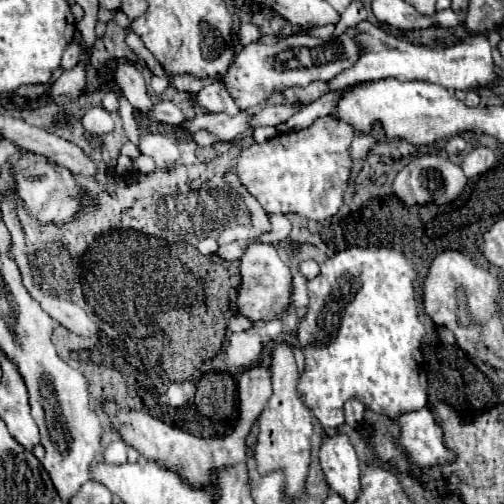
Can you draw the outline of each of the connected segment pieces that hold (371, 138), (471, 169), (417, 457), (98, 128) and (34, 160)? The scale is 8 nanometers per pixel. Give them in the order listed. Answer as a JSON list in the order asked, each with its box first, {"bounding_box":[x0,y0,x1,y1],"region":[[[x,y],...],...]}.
[{"bounding_box":[349,125,383,159],"region":[[[375,125],[375,129],[373,129],[371,135],[357,135],[357,137],[353,139],[351,147],[349,147],[349,155],[351,155],[353,159],[361,159],[361,157],[365,157],[367,151],[369,151],[369,147],[375,145],[379,137],[383,137],[383,131],[381,131],[379,125]]]},{"bounding_box":[461,147,495,179],"region":[[[477,147],[465,155],[461,167],[469,179],[477,177],[477,175],[489,171],[489,167],[495,167],[495,155],[489,147]]]},{"bounding_box":[397,407,453,467],"region":[[[427,407],[401,415],[397,423],[401,425],[401,445],[407,449],[413,463],[429,467],[453,459],[453,453],[441,441],[441,429],[435,423],[433,413]]]},{"bounding_box":[83,107,115,135],"region":[[[93,107],[91,111],[85,113],[83,117],[83,127],[91,133],[97,133],[97,135],[103,135],[103,133],[111,133],[115,123],[111,119],[111,113],[105,111],[103,107]]]},{"bounding_box":[13,153,83,223],"region":[[[23,153],[23,157],[19,159],[19,163],[13,167],[13,187],[17,197],[21,197],[25,201],[27,211],[37,217],[41,223],[65,223],[69,221],[83,199],[83,191],[81,187],[73,181],[73,175],[69,169],[65,167],[57,167],[55,163],[47,161],[41,155],[33,155],[33,153]]]}]

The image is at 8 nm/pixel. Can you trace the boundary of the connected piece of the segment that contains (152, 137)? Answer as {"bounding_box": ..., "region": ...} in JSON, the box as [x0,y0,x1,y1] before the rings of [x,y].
{"bounding_box":[139,131,179,169],"region":[[[151,131],[141,133],[139,151],[143,155],[151,157],[159,169],[167,169],[169,165],[173,165],[179,159],[177,143],[161,133],[151,133]]]}

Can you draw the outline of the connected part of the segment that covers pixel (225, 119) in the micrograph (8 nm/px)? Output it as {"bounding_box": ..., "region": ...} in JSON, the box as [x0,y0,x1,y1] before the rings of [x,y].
{"bounding_box":[183,111,247,141],"region":[[[241,111],[235,117],[229,117],[225,113],[219,115],[199,115],[193,121],[187,121],[183,125],[187,131],[197,131],[197,129],[209,129],[213,131],[221,141],[235,141],[247,131],[247,115]]]}

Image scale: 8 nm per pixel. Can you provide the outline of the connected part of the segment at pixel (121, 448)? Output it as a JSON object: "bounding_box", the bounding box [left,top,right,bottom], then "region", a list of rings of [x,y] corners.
{"bounding_box":[105,439,127,465],"region":[[[121,439],[109,443],[107,449],[105,449],[105,461],[107,463],[115,463],[115,465],[125,463],[127,461],[127,445]]]}

